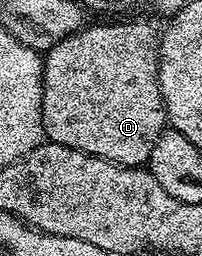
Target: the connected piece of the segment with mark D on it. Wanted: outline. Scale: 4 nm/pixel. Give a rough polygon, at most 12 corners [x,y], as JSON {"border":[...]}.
{"border":[[92,25],[43,54],[48,141],[147,166],[160,37]]}

